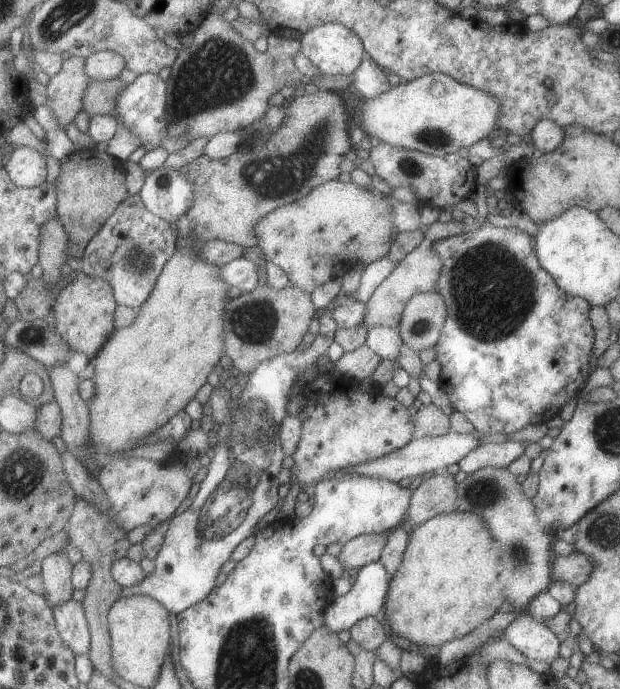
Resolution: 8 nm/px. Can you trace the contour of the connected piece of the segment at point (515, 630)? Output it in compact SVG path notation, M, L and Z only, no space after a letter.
M525 611L505 627L503 638L528 659L548 665L559 658L557 636L542 621L535 620Z

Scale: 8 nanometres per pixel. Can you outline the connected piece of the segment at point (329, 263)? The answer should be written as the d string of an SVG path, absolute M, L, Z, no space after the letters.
M328 180L313 188L307 196L280 206L257 220L257 224L253 226L257 236L257 248L261 250L266 262L277 264L285 272L289 284L311 294L329 278L335 278L337 274L345 274L351 270L355 262L368 265L386 256L391 243L399 234L391 224L391 207L392 201L377 190L367 190L352 180Z

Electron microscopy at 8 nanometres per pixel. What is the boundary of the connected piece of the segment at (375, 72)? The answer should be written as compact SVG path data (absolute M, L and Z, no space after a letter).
M368 56L362 57L359 66L353 71L351 95L357 99L375 98L387 92L392 86L387 82L387 72L379 68Z

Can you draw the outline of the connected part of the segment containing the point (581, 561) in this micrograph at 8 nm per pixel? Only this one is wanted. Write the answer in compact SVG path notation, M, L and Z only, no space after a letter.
M571 552L567 556L552 557L551 580L566 582L573 589L583 584L591 572L593 562L585 554Z

